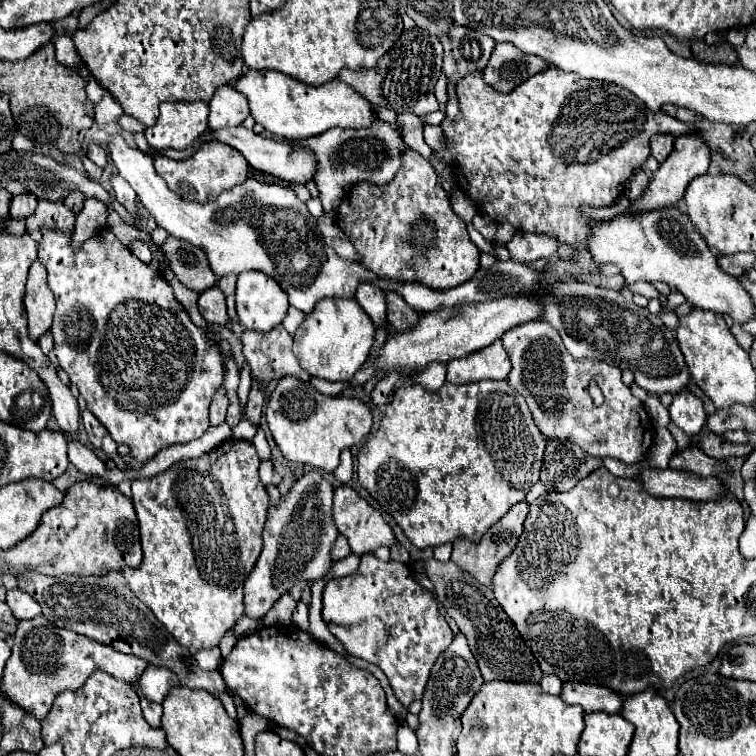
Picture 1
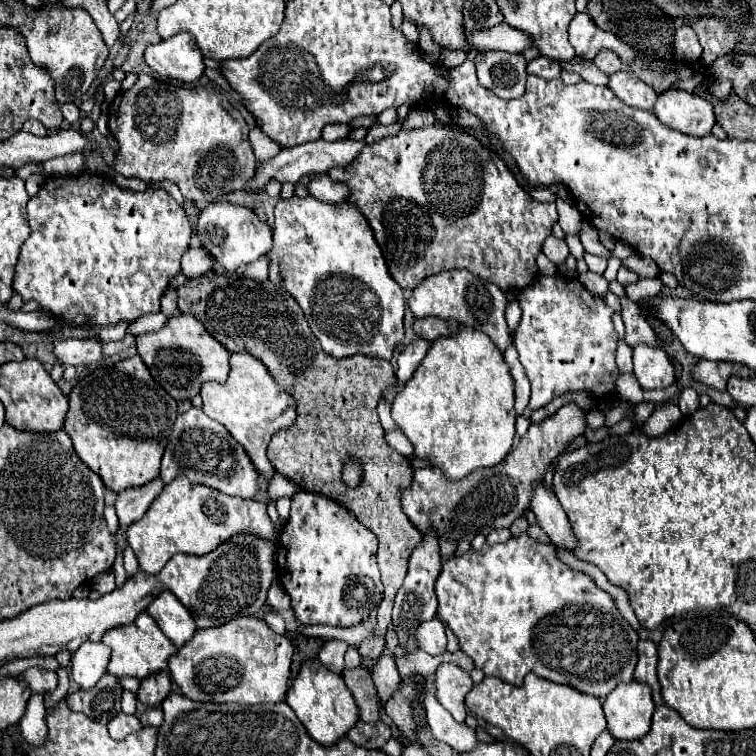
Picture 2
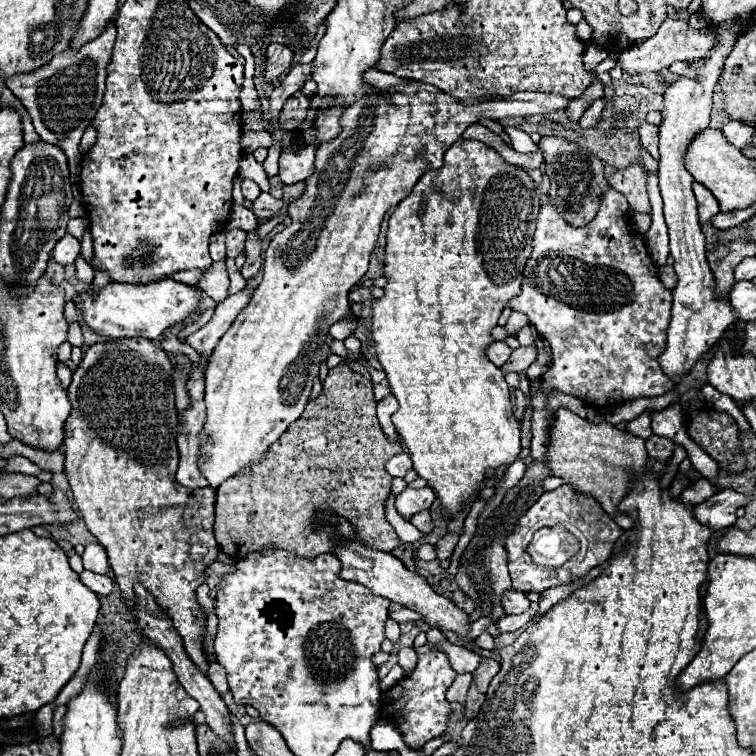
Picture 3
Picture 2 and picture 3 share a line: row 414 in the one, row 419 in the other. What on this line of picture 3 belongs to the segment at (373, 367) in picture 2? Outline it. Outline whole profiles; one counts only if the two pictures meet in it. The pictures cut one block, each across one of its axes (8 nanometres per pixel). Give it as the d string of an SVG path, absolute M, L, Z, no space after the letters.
M338 364L324 380L322 394L306 404L302 416L294 424L290 424L290 428L278 438L278 442L274 442L266 450L266 456L258 464L250 464L250 468L244 468L238 476L218 486L214 534L220 550L234 560L240 560L246 554L258 552L262 548L284 548L304 558L328 554L334 550L334 540L326 540L326 526L318 528L318 532L312 532L310 520L316 512L326 510L352 522L358 538L364 544L376 550L394 550L396 546L400 546L400 538L384 514L384 504L392 486L392 476L384 466L386 460L390 460L390 456L396 456L398 452L402 452L402 444L386 440L378 424L372 382L354 372L348 364Z

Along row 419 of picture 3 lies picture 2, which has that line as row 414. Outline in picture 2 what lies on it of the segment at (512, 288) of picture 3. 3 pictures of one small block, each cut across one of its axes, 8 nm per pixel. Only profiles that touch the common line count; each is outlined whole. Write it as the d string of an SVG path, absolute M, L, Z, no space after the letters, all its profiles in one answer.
M458 328L458 332L454 336L436 340L430 344L428 354L424 356L424 360L420 362L420 366L416 368L416 372L412 374L412 378L398 390L394 404L392 404L392 418L396 422L396 426L406 434L406 438L412 442L414 446L414 456L428 460L432 466L440 468L444 472L444 476L448 480L462 480L466 478L470 472L474 472L476 468L486 468L486 466L494 466L498 462L502 462L502 458L510 452L512 442L514 442L514 420L516 420L516 412L514 412L514 382L510 376L510 370L506 366L506 362L502 360L502 352L498 352L498 348L494 348L494 344L490 342L490 338L484 332L478 330L470 330L470 328Z

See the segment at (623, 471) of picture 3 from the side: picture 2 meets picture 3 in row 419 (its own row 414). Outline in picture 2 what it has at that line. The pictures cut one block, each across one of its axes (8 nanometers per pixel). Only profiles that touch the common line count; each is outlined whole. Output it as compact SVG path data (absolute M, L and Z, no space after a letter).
M574 404L562 406L556 414L548 416L538 424L530 424L526 436L520 438L518 446L496 466L478 468L470 476L458 482L450 482L442 476L440 468L414 470L412 484L398 490L398 498L404 514L422 532L434 532L440 538L460 542L472 542L476 534L488 536L492 530L510 528L518 520L530 502L532 482L542 480L546 466L586 430L586 416Z

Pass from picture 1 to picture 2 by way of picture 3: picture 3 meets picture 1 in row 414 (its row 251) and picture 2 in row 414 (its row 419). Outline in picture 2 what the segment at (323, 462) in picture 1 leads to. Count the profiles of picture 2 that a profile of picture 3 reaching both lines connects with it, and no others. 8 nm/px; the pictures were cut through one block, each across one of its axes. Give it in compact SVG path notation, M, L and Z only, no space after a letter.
M246 352L232 354L228 380L224 384L220 382L202 384L200 396L202 396L202 410L206 412L206 416L218 420L232 434L232 438L246 448L260 476L270 480L274 474L274 466L268 460L266 450L276 432L286 430L296 422L298 418L296 400L292 400L290 394L280 384L274 382L272 374L258 358Z

